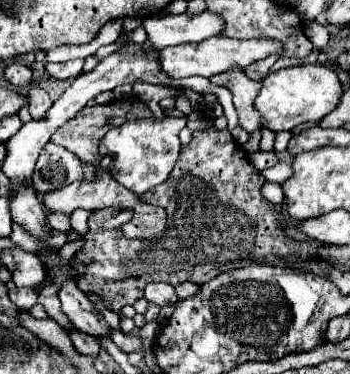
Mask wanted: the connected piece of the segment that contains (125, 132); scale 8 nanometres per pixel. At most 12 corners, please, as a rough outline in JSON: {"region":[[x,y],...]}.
{"region":[[175,116],[105,134],[111,178],[137,196],[165,182],[181,150]]}

